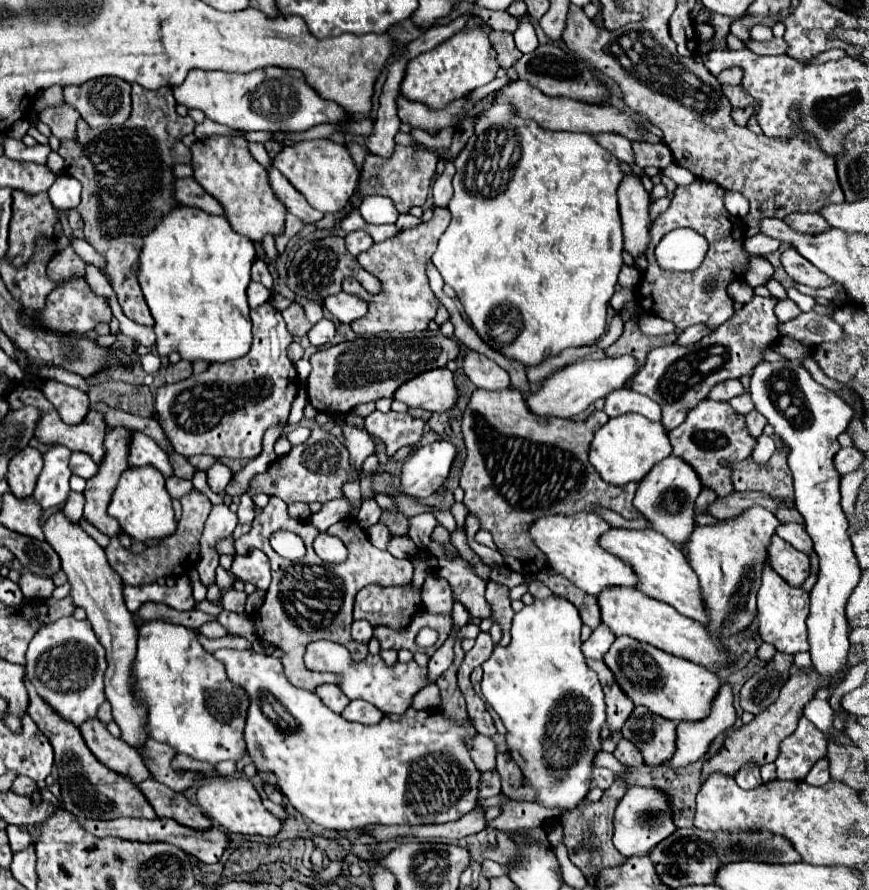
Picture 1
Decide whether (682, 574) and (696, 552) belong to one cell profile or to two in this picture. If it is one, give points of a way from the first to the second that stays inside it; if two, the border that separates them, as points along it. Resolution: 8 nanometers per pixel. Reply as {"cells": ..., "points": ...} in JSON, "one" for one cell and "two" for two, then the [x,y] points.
{"cells":"two","points":[[679,546],[690,567],[698,576],[701,585],[701,596],[703,596],[704,605],[709,617],[709,625],[707,626]]}

